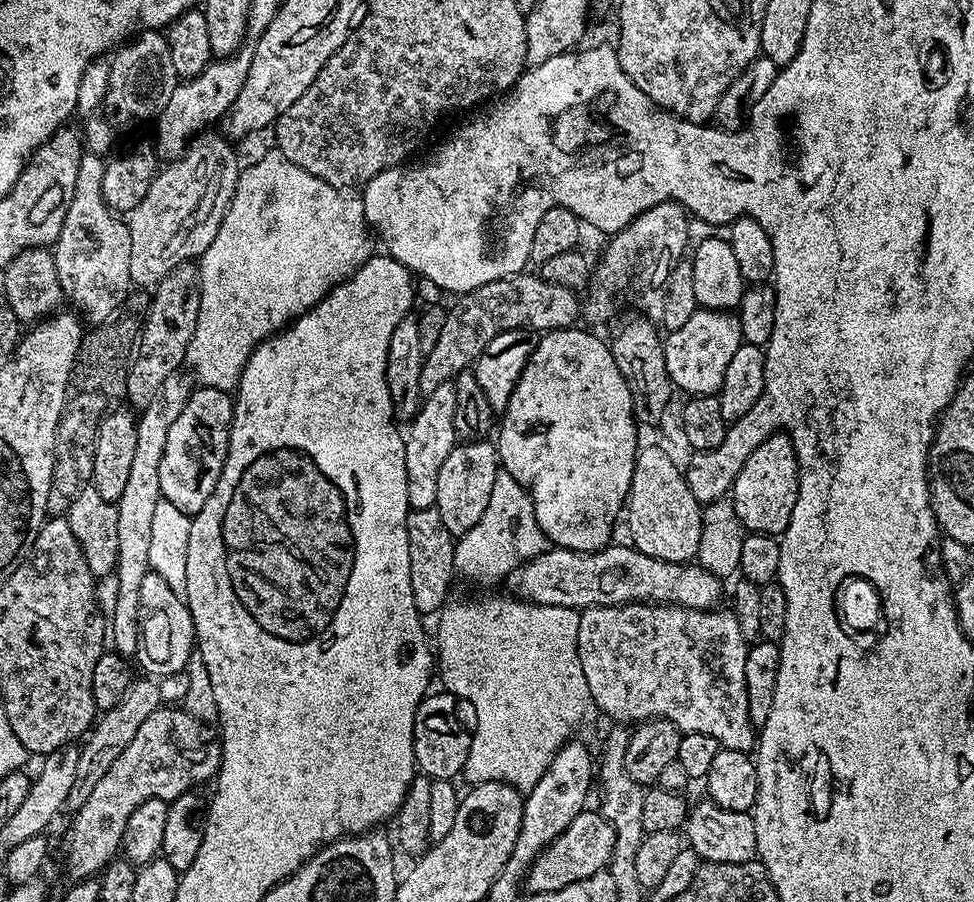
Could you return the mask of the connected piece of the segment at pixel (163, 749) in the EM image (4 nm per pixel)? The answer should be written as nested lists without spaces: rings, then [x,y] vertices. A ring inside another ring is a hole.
[[[161,706],[135,731],[130,744],[114,759],[110,770],[95,784],[90,798],[72,816],[72,825],[68,828],[68,845],[64,848],[64,864],[73,876],[73,881],[95,877],[111,860],[117,859],[121,851],[122,834],[126,834],[126,822],[130,814],[134,814],[134,810],[142,806],[142,802],[150,798],[169,802],[177,800],[182,794],[193,791],[197,787],[195,784],[204,784],[207,780],[209,783],[215,777],[220,771],[220,742],[217,733],[208,728],[211,727],[205,721],[194,718],[183,707]]]

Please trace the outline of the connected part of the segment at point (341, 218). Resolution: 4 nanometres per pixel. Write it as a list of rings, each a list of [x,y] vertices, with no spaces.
[[[279,150],[268,152],[260,162],[241,171],[222,226],[218,226],[214,242],[210,242],[198,260],[198,322],[186,357],[187,367],[193,368],[195,383],[231,393],[240,382],[250,354],[259,344],[309,312],[325,294],[367,262],[368,236],[370,229],[359,195],[330,186],[322,182],[322,178],[314,178],[314,174],[294,166]]]

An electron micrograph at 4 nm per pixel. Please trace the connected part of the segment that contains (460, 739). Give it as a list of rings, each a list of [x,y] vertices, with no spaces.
[[[443,690],[424,697],[414,714],[414,758],[417,769],[432,780],[455,781],[463,773],[470,754],[472,733],[456,713],[457,697]]]

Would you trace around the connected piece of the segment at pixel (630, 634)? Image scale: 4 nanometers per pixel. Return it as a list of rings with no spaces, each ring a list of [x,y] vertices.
[[[615,604],[614,606],[598,606],[585,608],[580,612],[578,622],[578,658],[582,662],[582,674],[586,674],[586,686],[590,686],[592,703],[601,708],[612,722],[624,726],[632,726],[646,720],[669,720],[679,728],[681,733],[710,734],[719,742],[721,748],[751,753],[758,743],[758,729],[750,722],[750,706],[746,706],[746,654],[750,647],[749,641],[739,630],[739,620],[735,612],[727,610],[705,610],[702,608],[680,608],[676,604]]]

